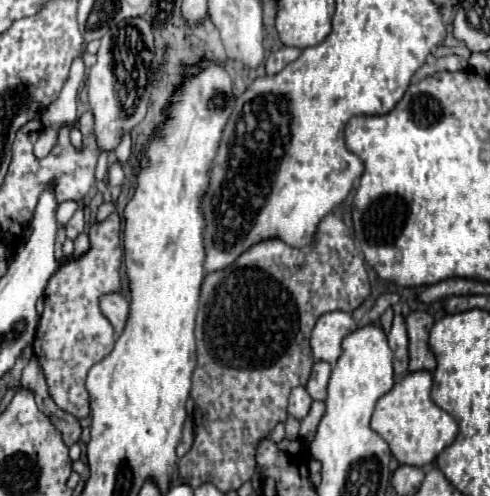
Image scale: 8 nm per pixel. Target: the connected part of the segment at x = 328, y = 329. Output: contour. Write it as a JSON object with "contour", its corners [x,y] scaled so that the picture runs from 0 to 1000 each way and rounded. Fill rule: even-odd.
{"contour":[[[669,629],[653,637],[633,681],[641,726],[661,726],[682,734],[698,710],[694,698],[698,681],[714,673],[722,661],[727,661],[722,645],[706,629]]]}

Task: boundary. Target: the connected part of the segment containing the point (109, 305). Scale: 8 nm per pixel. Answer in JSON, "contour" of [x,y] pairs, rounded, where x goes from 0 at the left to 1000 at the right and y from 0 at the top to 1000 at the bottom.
{"contour":[[[220,593],[220,597],[212,597],[204,621],[208,621],[212,637],[220,637],[220,645],[229,649],[237,673],[249,673],[261,633],[265,633],[265,617],[261,617],[257,601],[249,593]]]}

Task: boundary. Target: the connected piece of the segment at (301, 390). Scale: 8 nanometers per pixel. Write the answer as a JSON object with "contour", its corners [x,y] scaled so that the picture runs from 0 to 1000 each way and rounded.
{"contour":[[[604,778],[604,782],[596,782],[596,790],[592,790],[588,835],[600,839],[600,843],[608,843],[608,847],[616,847],[616,843],[629,835],[633,815],[637,815],[637,802],[629,798],[624,782],[620,782],[620,778]]]}

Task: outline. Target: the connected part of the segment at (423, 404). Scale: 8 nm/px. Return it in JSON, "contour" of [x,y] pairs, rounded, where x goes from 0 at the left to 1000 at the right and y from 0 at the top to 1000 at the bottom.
{"contour":[[[873,746],[837,750],[767,810],[759,863],[792,891],[800,915],[816,935],[837,935],[853,944],[882,935],[882,927],[890,927],[890,919],[910,899],[918,899],[935,875],[935,855],[922,847],[914,831],[906,831],[898,819],[882,810],[878,786],[882,754]]]}

